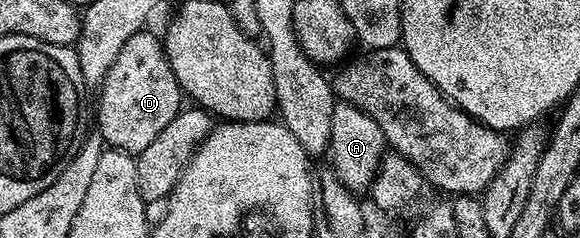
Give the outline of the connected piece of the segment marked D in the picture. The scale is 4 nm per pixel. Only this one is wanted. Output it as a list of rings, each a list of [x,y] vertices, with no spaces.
[[[147,28],[139,30],[131,37],[129,44],[121,48],[121,56],[117,56],[117,60],[113,62],[113,68],[109,68],[103,85],[98,91],[98,94],[100,93],[98,133],[102,134],[103,141],[108,147],[123,150],[132,156],[138,156],[145,148],[149,148],[149,144],[153,144],[153,140],[157,140],[161,128],[165,128],[169,120],[179,115],[185,101],[185,95],[179,88],[179,81],[169,64],[160,35],[158,38],[149,31],[150,29]]]

